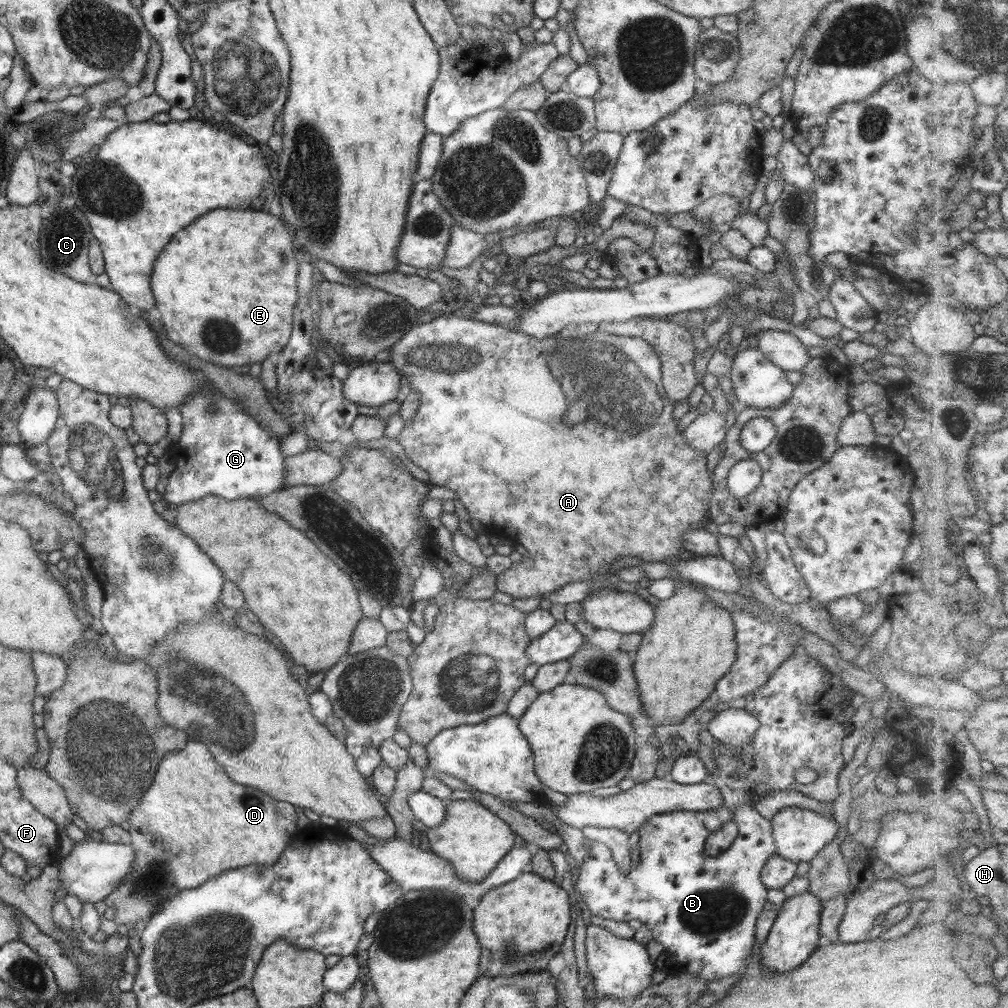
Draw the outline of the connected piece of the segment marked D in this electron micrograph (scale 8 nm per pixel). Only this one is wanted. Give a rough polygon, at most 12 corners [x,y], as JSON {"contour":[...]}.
{"contour":[[206,742],[165,754],[127,822],[113,923],[231,868],[271,866],[295,808]]}

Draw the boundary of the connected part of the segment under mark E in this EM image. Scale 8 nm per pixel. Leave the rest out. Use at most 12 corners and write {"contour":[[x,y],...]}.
{"contour":[[211,210],[150,274],[167,339],[227,368],[292,332],[293,236]]}

